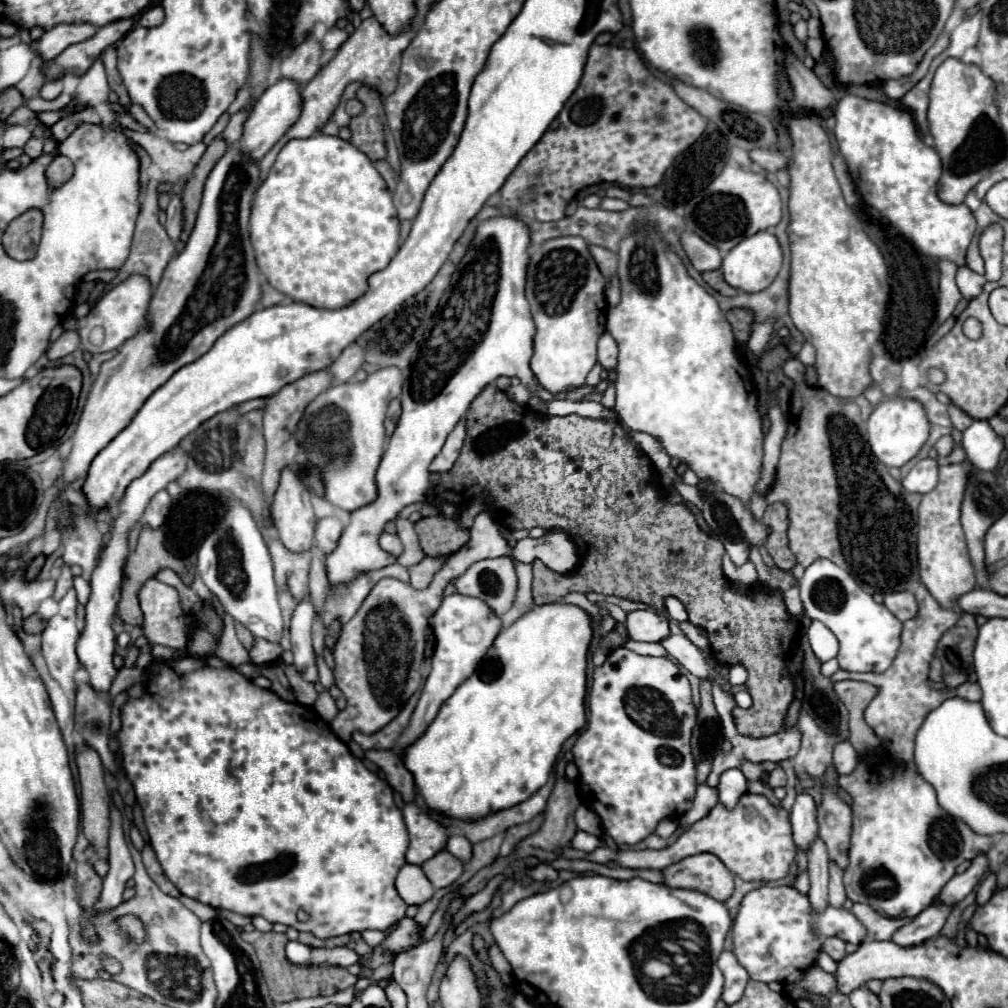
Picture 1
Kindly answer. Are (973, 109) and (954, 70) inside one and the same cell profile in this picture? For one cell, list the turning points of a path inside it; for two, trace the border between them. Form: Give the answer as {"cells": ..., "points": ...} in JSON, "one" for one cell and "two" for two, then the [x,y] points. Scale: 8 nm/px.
{"cells":"one","points":[[956,90]]}

